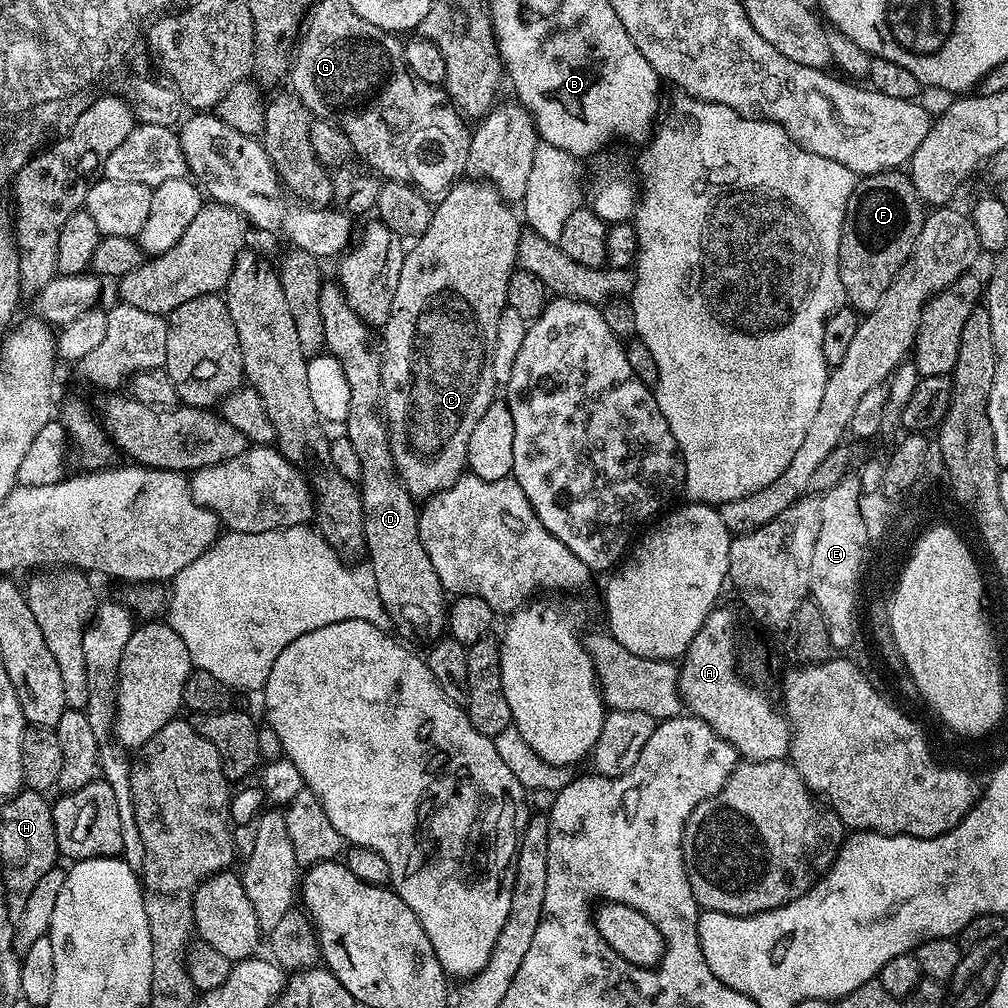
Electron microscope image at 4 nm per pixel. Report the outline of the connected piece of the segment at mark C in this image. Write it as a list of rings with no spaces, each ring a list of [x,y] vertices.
[[[461,178],[444,193],[443,196],[439,197],[438,203],[432,209],[432,217],[430,218],[430,226],[421,234],[415,241],[416,244],[407,249],[404,253],[404,265],[402,266],[402,275],[398,277],[398,291],[394,294],[394,306],[390,310],[388,320],[382,326],[382,355],[384,361],[382,362],[382,415],[388,426],[388,441],[392,447],[392,457],[394,458],[394,464],[398,470],[398,474],[402,478],[402,482],[406,486],[406,490],[414,498],[427,498],[433,496],[436,492],[442,491],[444,488],[454,483],[459,477],[465,475],[466,465],[468,463],[468,447],[470,446],[470,434],[474,430],[474,426],[478,422],[478,418],[482,418],[482,414],[486,414],[486,406],[490,406],[493,400],[497,399],[498,396],[498,385],[494,378],[494,342],[496,341],[496,334],[498,331],[498,318],[502,318],[502,310],[508,307],[508,287],[510,286],[510,278],[512,273],[516,271],[518,267],[517,263],[517,252],[519,250],[520,237],[522,235],[522,220],[519,215],[517,217],[512,213],[513,205],[502,198],[502,194],[494,184],[488,183],[486,180],[479,178]]]

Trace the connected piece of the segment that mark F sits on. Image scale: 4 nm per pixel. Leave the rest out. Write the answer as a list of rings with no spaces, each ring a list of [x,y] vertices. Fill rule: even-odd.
[[[904,170],[878,172],[857,179],[846,206],[842,238],[838,246],[838,270],[845,301],[857,313],[867,314],[882,302],[890,282],[910,258],[914,242],[924,225],[926,205]]]

